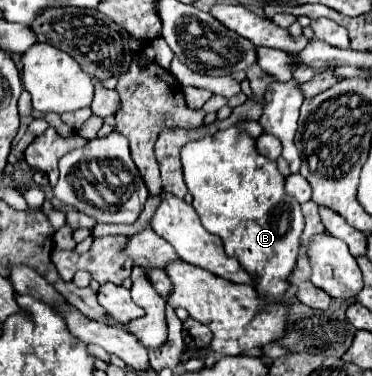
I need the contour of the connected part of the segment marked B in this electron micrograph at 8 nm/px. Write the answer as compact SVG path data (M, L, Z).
M231 126L227 130L215 132L213 136L187 142L181 148L183 176L189 192L193 194L193 208L197 210L205 230L223 240L225 252L235 256L241 266L255 278L255 288L263 298L277 298L289 288L287 278L297 262L303 214L299 202L285 192L285 176L277 170L277 162L261 156L255 148L255 138L245 132L241 133L239 138L237 126Z

